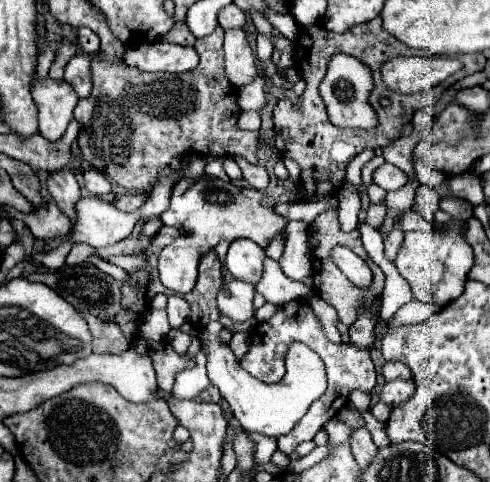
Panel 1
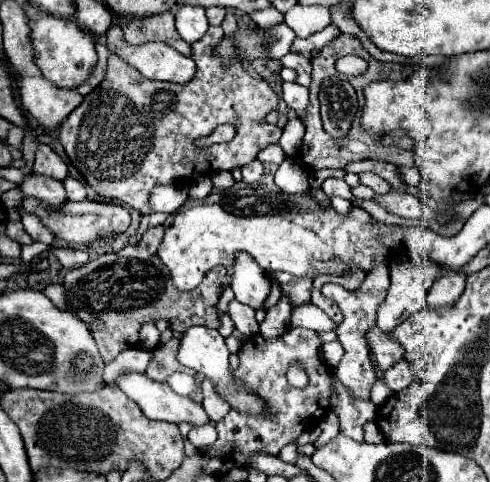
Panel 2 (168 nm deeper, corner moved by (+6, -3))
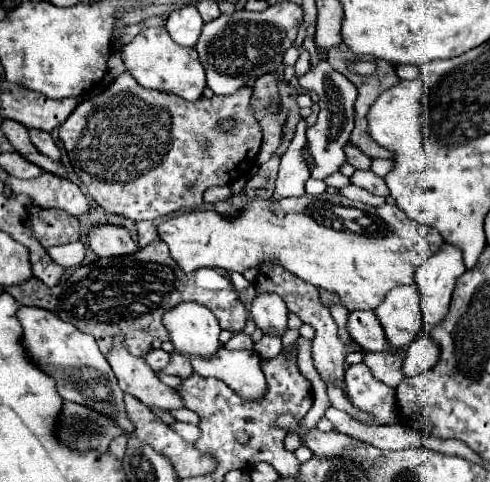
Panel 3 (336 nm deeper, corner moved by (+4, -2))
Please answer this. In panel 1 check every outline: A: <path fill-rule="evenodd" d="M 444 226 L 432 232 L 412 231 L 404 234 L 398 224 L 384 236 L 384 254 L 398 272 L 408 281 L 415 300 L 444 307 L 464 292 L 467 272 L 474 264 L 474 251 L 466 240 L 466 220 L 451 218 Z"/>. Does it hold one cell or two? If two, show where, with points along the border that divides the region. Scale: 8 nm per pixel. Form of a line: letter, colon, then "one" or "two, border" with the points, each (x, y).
A: two, border (405, 234), (399, 245), (394, 262)

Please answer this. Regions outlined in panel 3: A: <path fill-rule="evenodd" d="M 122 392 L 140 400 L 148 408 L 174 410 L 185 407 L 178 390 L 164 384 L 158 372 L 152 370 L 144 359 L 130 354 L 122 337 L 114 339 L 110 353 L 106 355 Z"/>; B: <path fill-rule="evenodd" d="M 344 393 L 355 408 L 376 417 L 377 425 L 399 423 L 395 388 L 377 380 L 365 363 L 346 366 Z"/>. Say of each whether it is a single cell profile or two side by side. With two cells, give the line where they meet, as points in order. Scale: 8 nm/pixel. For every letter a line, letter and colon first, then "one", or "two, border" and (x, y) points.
A: one
B: one

